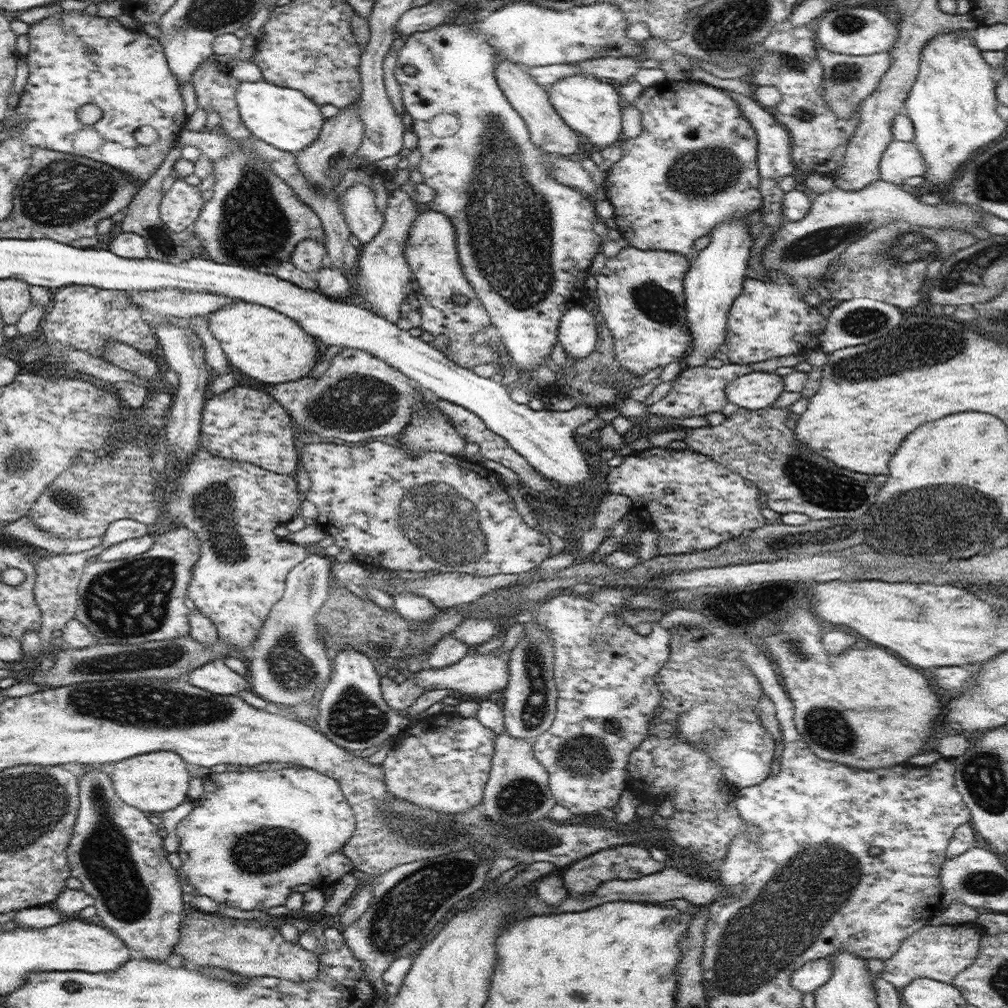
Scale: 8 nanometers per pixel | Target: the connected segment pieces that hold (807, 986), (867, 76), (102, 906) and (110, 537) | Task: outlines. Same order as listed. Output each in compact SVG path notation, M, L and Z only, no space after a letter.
M832 957L814 959L796 969L790 978L790 985L804 992L814 992L832 976Z
M817 42L816 53L823 67L822 88L824 88L825 102L836 117L848 120L857 107L878 88L883 75L889 70L890 52L891 50L888 50L866 56L833 54L821 48Z
M92 770L80 780L78 818L66 849L72 876L78 878L83 890L92 895L93 905L104 927L108 926L128 948L141 950L142 957L168 962L170 955L176 952L176 943L180 941L180 923L184 915L182 894L186 888L180 884L178 870L167 860L163 838L158 835L159 824L143 810L120 800L112 786L110 770Z
M122 518L112 522L106 533L101 537L101 544L98 547L86 551L84 554L88 559L98 557L103 551L114 547L114 544L119 544L132 538L141 538L147 534L147 524L137 522L130 518Z

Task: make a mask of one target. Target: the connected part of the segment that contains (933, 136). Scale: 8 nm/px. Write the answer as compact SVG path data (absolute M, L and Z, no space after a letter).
M955 32L936 34L920 58L919 74L904 102L914 126L914 144L926 162L923 175L933 186L952 185L960 166L969 156L1007 130L1007 122L996 112L992 68L973 44L972 33L962 37Z

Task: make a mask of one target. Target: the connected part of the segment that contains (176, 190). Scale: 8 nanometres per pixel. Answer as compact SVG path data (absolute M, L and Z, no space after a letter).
M181 178L162 197L160 218L170 230L180 232L198 219L204 203L197 186L190 186Z

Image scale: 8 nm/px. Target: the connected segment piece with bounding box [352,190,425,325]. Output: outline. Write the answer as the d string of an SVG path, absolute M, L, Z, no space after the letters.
M404 190L389 192L388 202L384 210L384 222L380 232L374 238L361 246L360 259L358 261L358 286L352 293L362 296L362 303L358 306L372 310L382 319L394 325L399 325L401 311L406 308L404 300L411 292L416 292L416 277L412 275L412 269L408 265L404 246L408 240L408 232L412 222L425 210L425 206L412 199Z

